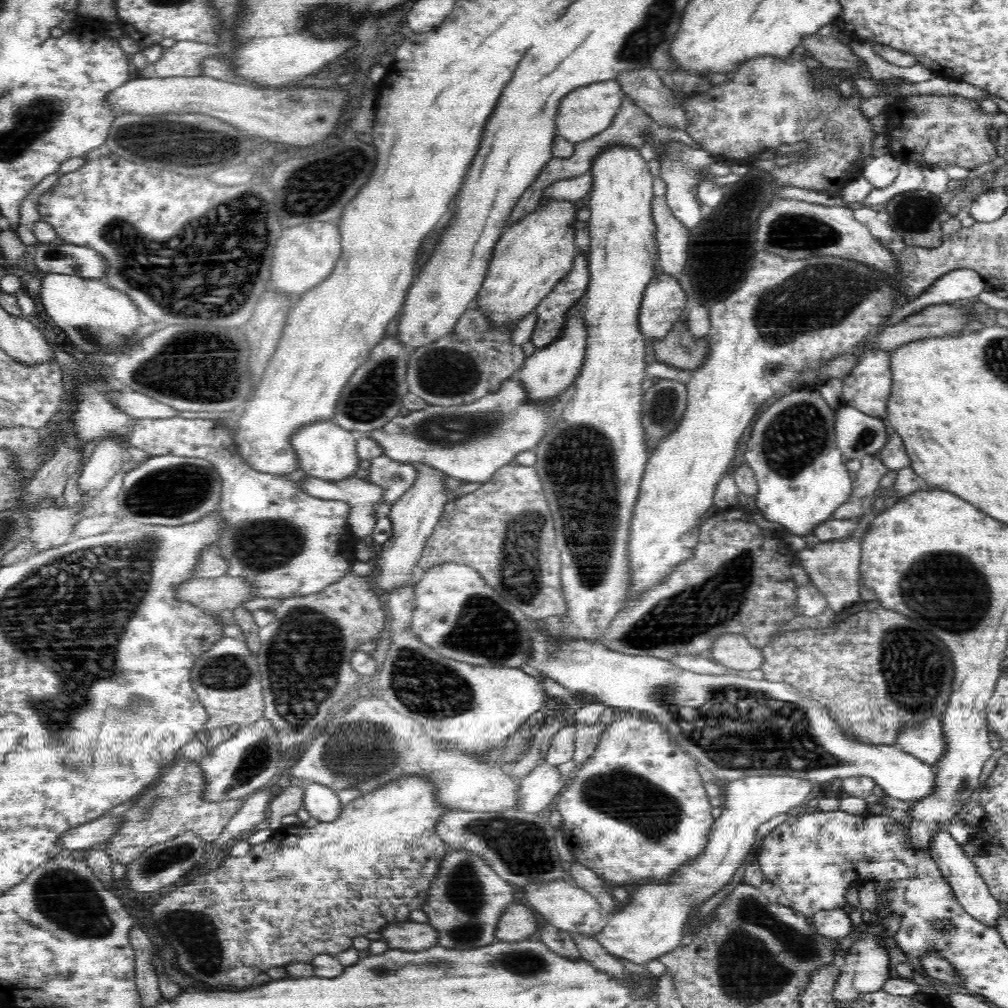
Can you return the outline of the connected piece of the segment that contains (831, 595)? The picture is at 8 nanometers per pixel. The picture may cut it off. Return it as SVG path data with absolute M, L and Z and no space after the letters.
M858 534L842 540L820 542L815 548L804 548L797 553L797 560L801 562L810 577L812 585L818 589L828 601L830 609L838 614L852 603L859 600L861 590L860 564L862 559L861 539Z

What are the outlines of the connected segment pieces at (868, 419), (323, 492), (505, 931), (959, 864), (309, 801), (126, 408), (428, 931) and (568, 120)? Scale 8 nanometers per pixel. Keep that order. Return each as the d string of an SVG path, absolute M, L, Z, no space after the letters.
M845 403L835 411L836 444L850 460L875 456L886 446L890 433L882 417L868 416L868 413Z
M306 476L301 482L294 483L302 487L310 496L324 500L339 500L348 504L349 533L360 540L368 539L377 523L374 506L382 502L384 488L357 477L332 482Z
M512 902L500 916L494 936L500 941L516 942L537 936L538 930L538 920L534 910Z
M937 831L928 848L929 855L936 861L942 876L949 882L953 894L963 909L978 922L996 929L998 918L1006 914L1005 905L990 894L988 885L978 874L976 865L966 856L961 845L956 843L947 831Z
M318 783L304 786L302 804L310 817L320 822L331 822L340 817L342 803L334 789Z
M114 391L108 394L110 401L118 407L118 409L128 413L131 418L172 418L178 417L179 410L172 408L152 397L144 396L144 394L136 391Z
M408 921L386 926L380 930L380 933L382 940L388 943L390 949L421 951L438 942L438 931L428 923Z
M616 80L577 88L561 101L558 113L555 114L557 135L574 144L593 138L611 126L625 98L626 95Z

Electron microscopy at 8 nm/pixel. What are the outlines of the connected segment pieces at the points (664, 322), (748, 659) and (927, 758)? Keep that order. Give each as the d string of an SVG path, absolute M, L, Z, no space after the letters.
M664 272L651 279L644 292L638 325L647 345L660 342L688 308L680 281Z
M737 634L719 636L707 653L720 664L745 673L758 670L764 664L761 649L752 646L745 636Z
M932 716L915 727L904 727L896 737L895 745L901 751L933 765L945 753L945 738L941 716Z

